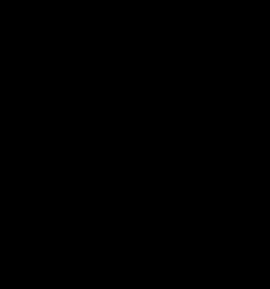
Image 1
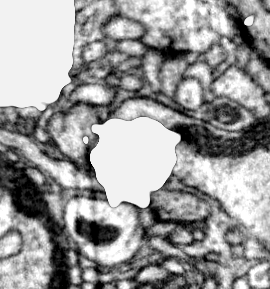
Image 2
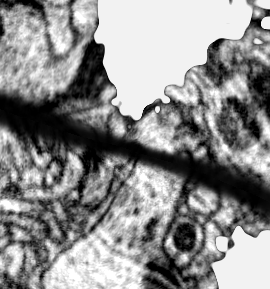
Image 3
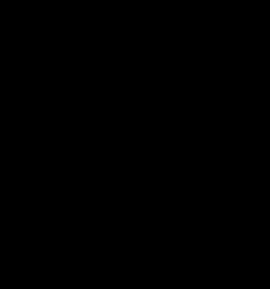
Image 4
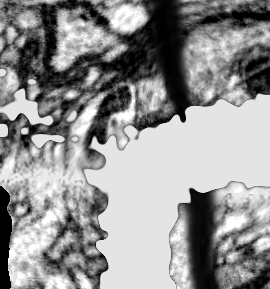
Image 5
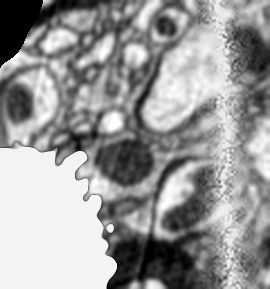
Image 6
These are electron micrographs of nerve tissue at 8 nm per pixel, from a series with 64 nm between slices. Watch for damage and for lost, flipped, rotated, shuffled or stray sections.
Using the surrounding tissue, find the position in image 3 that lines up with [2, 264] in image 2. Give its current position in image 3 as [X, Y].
[42, 36]

